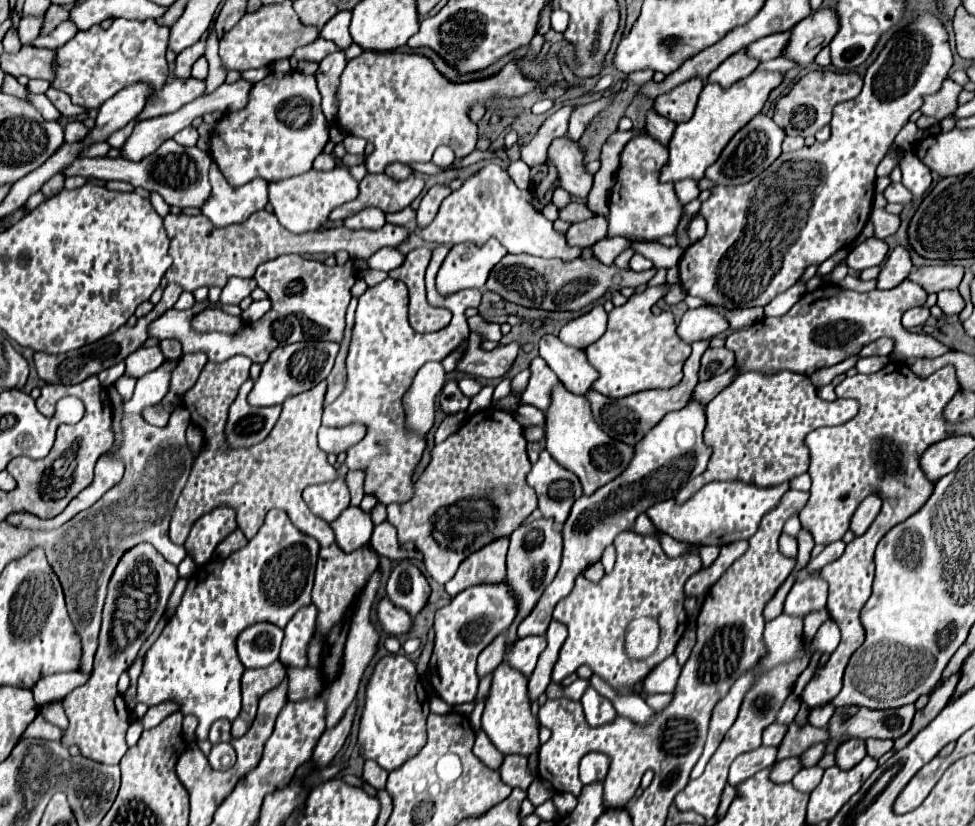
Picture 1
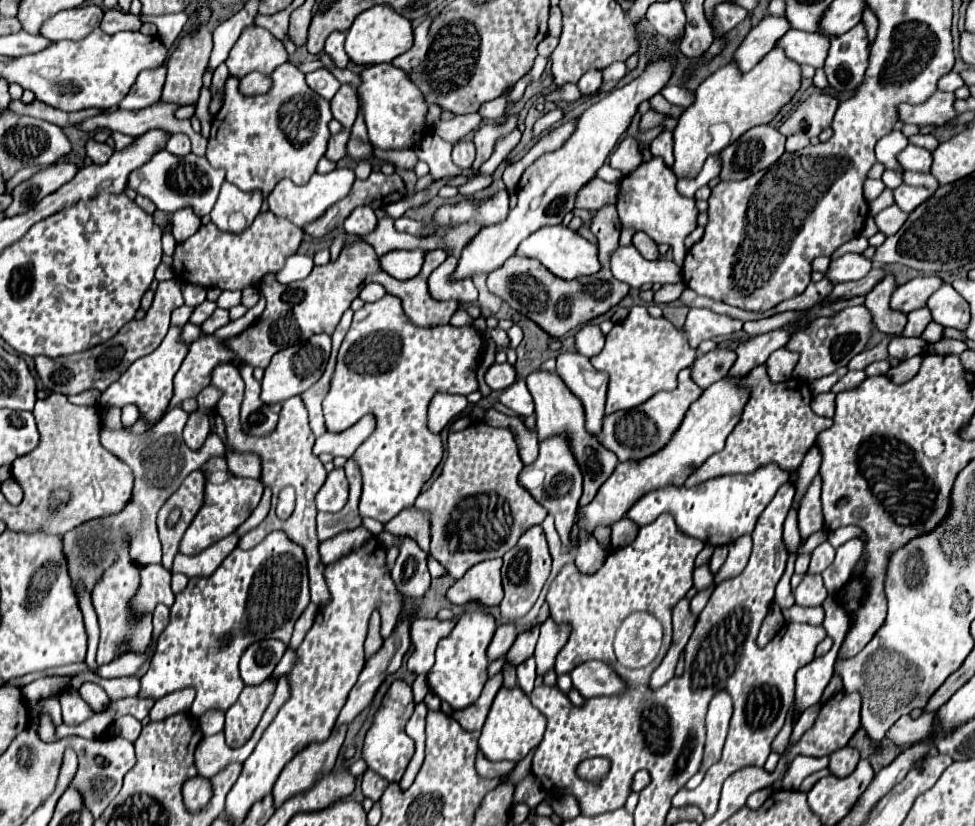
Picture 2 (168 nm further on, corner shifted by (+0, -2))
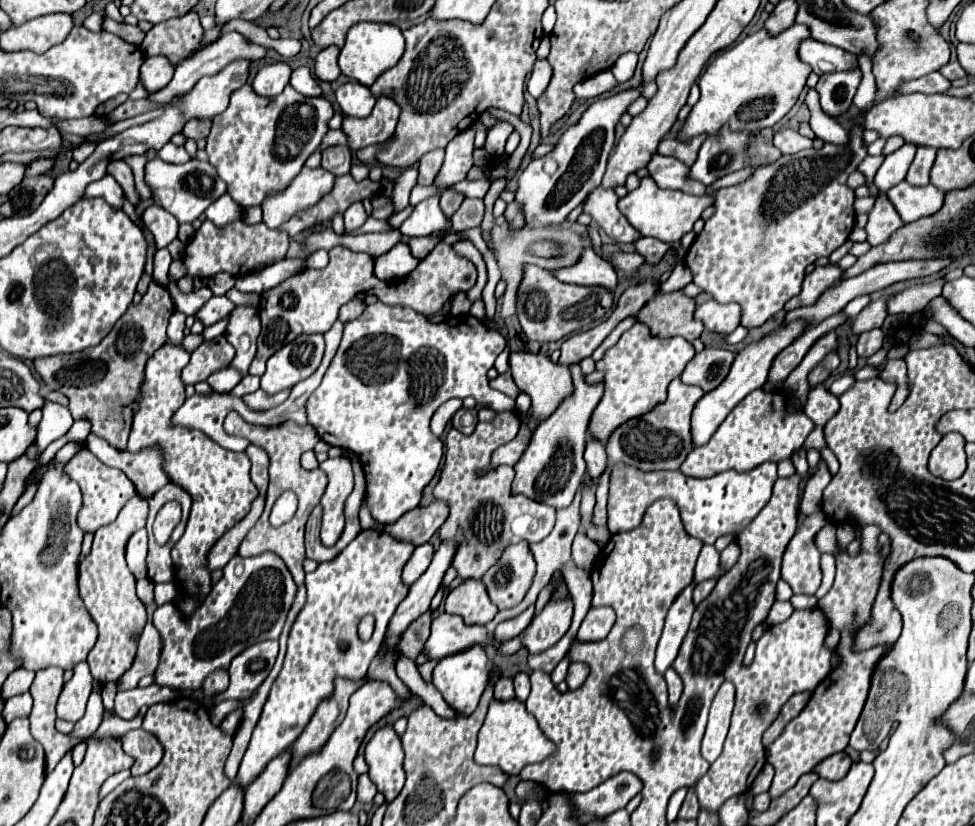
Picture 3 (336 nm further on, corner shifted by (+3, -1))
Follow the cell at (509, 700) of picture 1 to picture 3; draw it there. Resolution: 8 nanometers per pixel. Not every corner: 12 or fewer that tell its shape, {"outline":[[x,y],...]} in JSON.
{"outline":[[493,699],[475,763],[519,775],[555,745],[519,699]]}

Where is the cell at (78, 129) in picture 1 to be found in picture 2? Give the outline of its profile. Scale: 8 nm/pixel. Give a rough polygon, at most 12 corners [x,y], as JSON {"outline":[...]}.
{"outline":[[90,140],[86,154],[94,164],[106,164],[110,146]]}

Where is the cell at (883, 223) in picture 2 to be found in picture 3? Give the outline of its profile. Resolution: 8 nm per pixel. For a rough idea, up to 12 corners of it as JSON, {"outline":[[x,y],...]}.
{"outline":[[881,195],[865,225],[871,245],[885,243],[903,219]]}

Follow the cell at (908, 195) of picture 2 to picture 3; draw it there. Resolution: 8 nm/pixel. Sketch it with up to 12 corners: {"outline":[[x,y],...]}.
{"outline":[[907,181],[887,191],[905,223],[941,209],[945,193]]}

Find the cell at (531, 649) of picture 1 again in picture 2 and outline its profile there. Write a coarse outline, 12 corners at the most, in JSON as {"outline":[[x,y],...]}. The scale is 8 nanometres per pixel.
{"outline":[[534,658],[518,668],[518,686],[530,694],[536,678]]}

